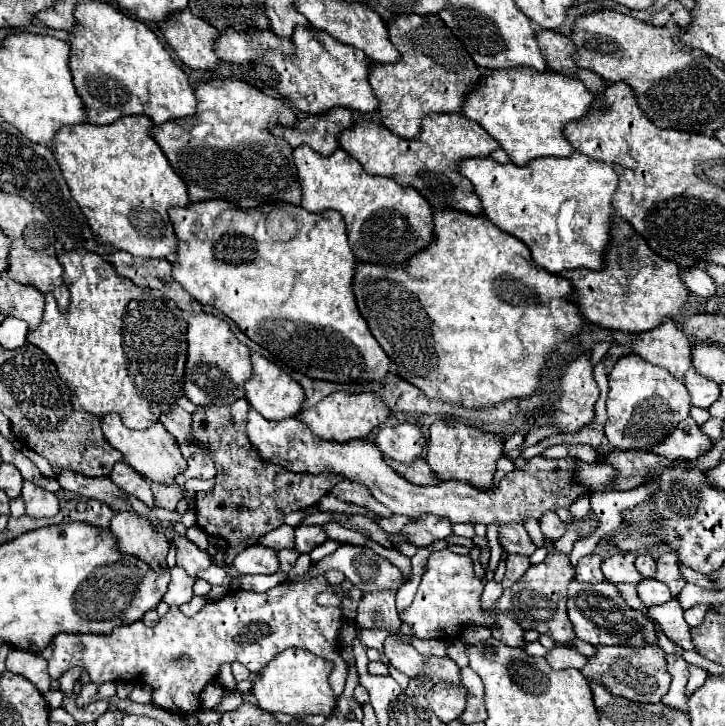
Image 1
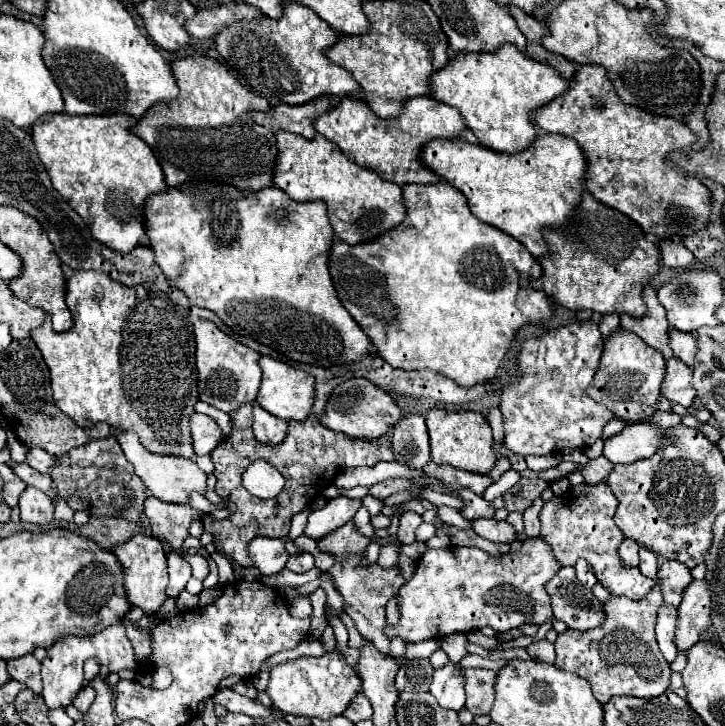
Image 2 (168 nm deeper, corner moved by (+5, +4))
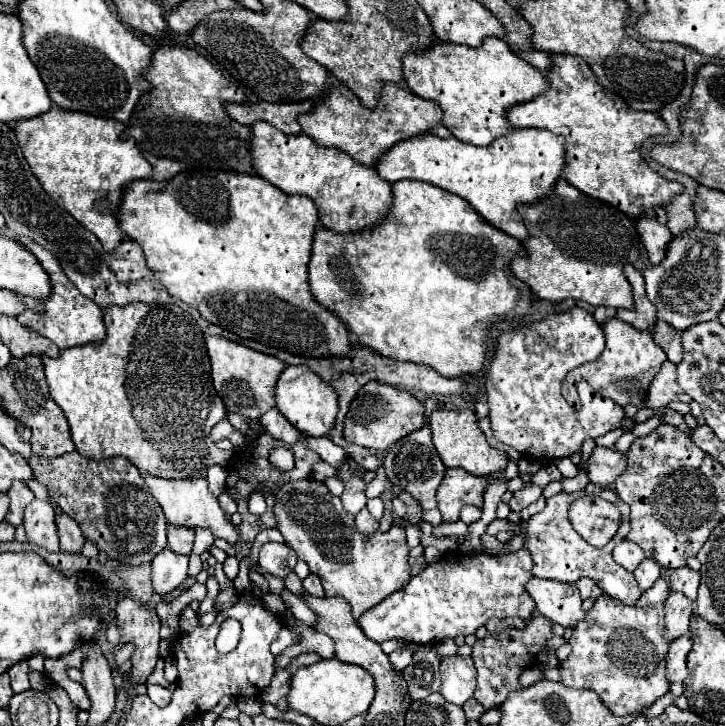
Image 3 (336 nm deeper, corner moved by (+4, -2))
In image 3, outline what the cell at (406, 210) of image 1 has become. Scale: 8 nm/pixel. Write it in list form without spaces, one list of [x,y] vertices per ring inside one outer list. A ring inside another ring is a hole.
[[[259,120],[251,126],[251,160],[255,172],[287,194],[309,196],[325,228],[335,232],[361,232],[375,226],[387,214],[393,194],[391,184],[379,178],[375,168],[355,162],[339,148],[317,146],[307,134],[285,134]]]

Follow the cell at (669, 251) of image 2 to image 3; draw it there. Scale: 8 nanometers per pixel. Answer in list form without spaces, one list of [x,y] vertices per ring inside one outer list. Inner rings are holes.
[[[647,214],[647,216],[637,218],[637,232],[639,232],[641,244],[647,250],[649,262],[659,264],[663,260],[663,256],[665,256],[669,240],[673,238],[669,228],[665,224],[661,224],[655,216]]]

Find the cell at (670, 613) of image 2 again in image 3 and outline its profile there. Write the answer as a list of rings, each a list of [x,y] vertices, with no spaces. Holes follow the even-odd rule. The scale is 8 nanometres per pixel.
[[[671,592],[665,602],[665,626],[669,640],[683,636],[689,628],[689,618],[695,612],[695,602],[679,592]]]

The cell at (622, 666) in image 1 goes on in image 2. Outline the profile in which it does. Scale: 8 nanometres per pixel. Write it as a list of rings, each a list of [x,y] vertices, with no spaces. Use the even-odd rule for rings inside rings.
[[[660,584],[652,588],[642,600],[628,600],[622,596],[612,596],[604,604],[606,622],[594,630],[576,632],[566,630],[558,634],[556,664],[562,670],[580,674],[590,682],[592,692],[598,702],[608,702],[612,696],[636,696],[636,698],[656,698],[664,694],[670,686],[670,664],[664,660],[654,638],[656,612],[662,604]]]

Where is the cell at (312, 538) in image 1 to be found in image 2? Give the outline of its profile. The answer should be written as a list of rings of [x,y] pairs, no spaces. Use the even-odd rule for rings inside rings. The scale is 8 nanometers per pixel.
[[[344,496],[328,500],[328,504],[322,510],[310,512],[306,528],[304,528],[304,536],[314,538],[314,540],[324,538],[332,530],[344,526],[356,514],[360,506],[362,506],[360,500],[350,500]]]

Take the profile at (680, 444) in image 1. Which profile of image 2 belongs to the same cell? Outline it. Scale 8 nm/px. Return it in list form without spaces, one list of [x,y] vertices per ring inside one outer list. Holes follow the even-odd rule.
[[[628,424],[604,444],[604,456],[614,464],[630,464],[640,458],[650,458],[666,446],[666,430],[654,424]]]

